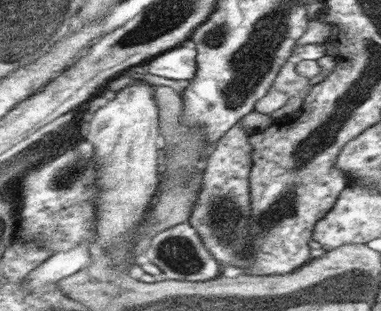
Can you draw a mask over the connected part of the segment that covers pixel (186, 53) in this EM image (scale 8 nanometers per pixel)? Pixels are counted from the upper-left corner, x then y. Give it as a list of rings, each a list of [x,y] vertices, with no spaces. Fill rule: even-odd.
[[[185,44],[152,59],[150,73],[180,81],[193,80],[199,72],[199,49]]]

